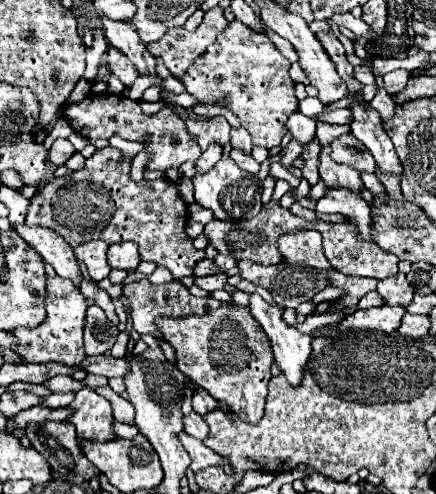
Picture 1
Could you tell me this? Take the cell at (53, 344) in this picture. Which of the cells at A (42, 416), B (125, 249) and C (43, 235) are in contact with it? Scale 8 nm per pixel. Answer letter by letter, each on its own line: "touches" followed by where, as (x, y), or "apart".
A: apart
B: apart
C: touches (68, 279)

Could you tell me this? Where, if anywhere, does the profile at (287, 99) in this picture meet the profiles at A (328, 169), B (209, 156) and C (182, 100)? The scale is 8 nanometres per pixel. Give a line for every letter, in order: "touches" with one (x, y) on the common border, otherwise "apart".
A: apart
B: apart
C: touches (194, 97)

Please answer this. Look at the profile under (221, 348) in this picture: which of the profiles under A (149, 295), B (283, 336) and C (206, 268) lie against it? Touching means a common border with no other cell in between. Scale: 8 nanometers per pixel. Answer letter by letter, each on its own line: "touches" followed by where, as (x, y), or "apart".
A: touches (180, 317)
B: touches (263, 331)
C: apart

